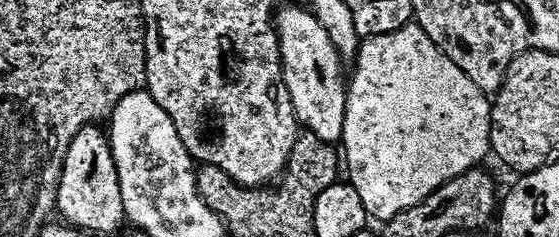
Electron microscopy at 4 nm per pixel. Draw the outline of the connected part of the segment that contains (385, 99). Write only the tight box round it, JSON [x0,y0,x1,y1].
[341,21,491,221]

